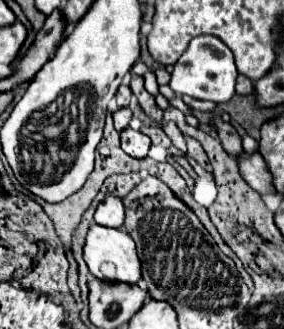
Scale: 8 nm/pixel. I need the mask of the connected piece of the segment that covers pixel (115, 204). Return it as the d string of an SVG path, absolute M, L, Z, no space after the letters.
M106 196L94 212L94 222L100 226L108 226L108 228L122 228L122 224L124 224L122 200L116 196Z

